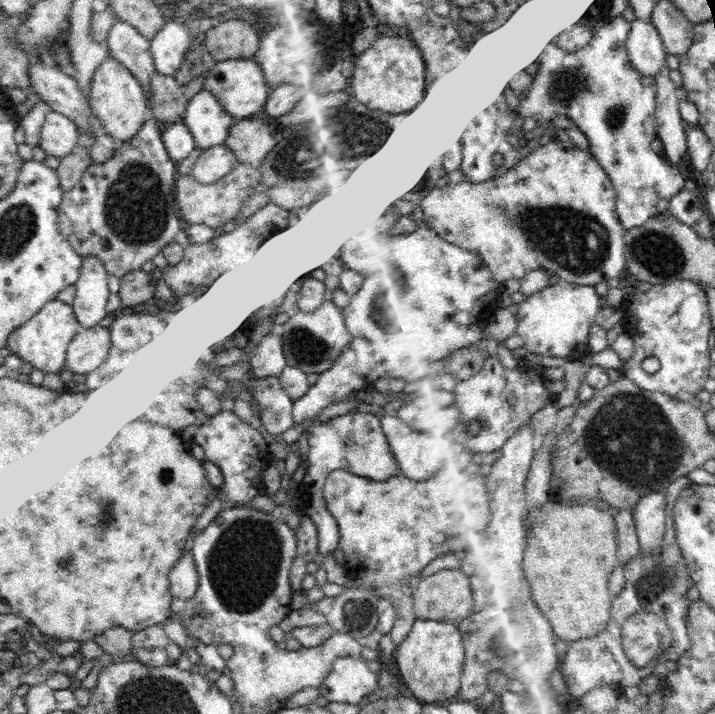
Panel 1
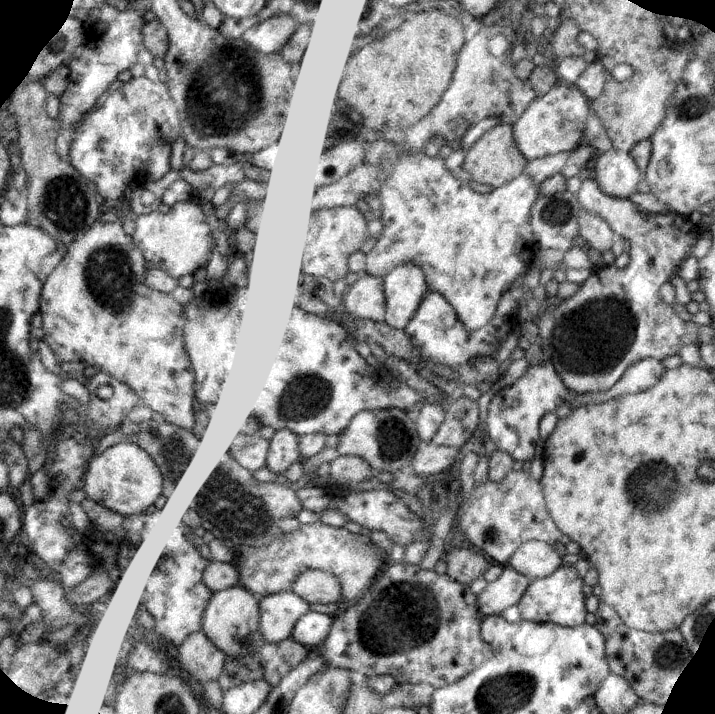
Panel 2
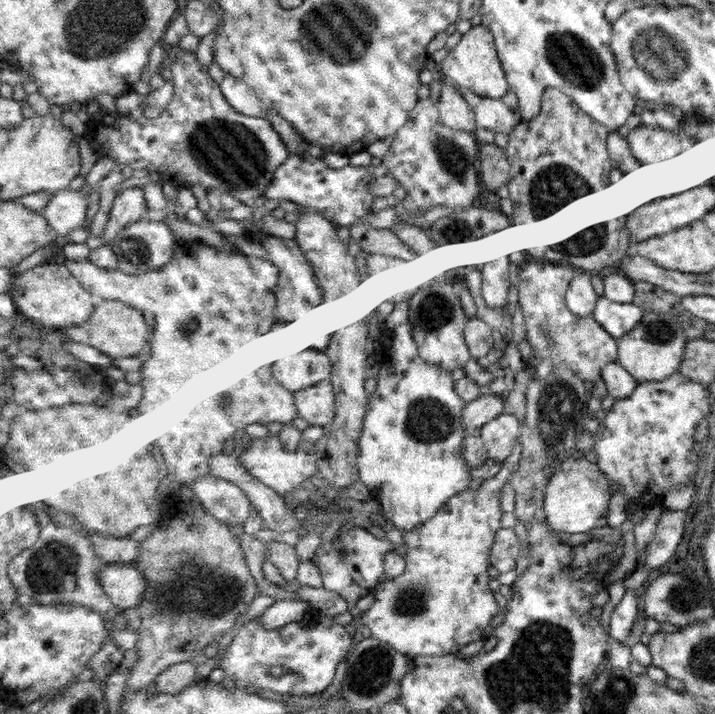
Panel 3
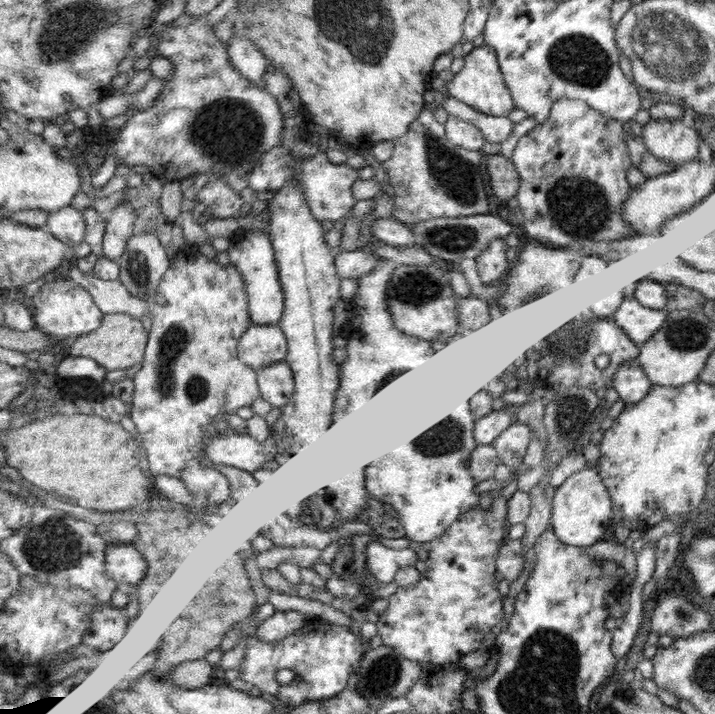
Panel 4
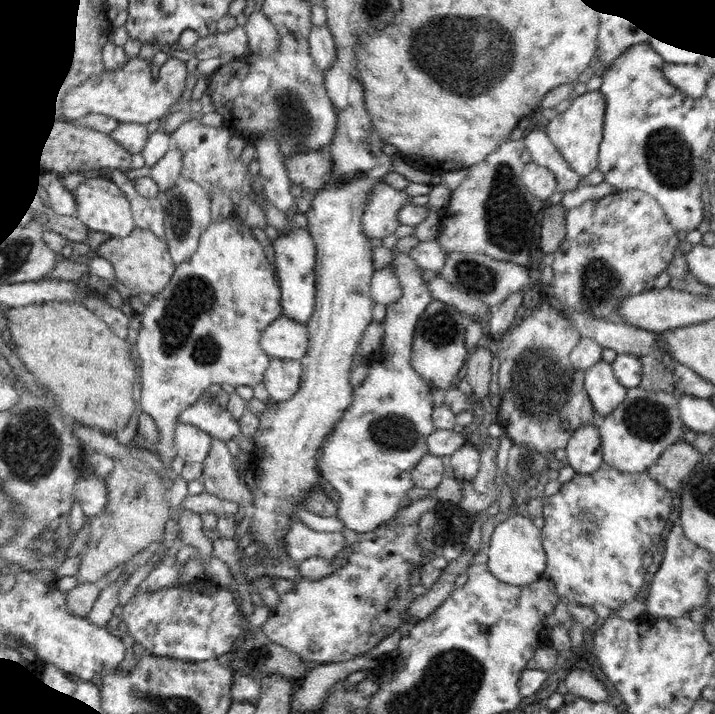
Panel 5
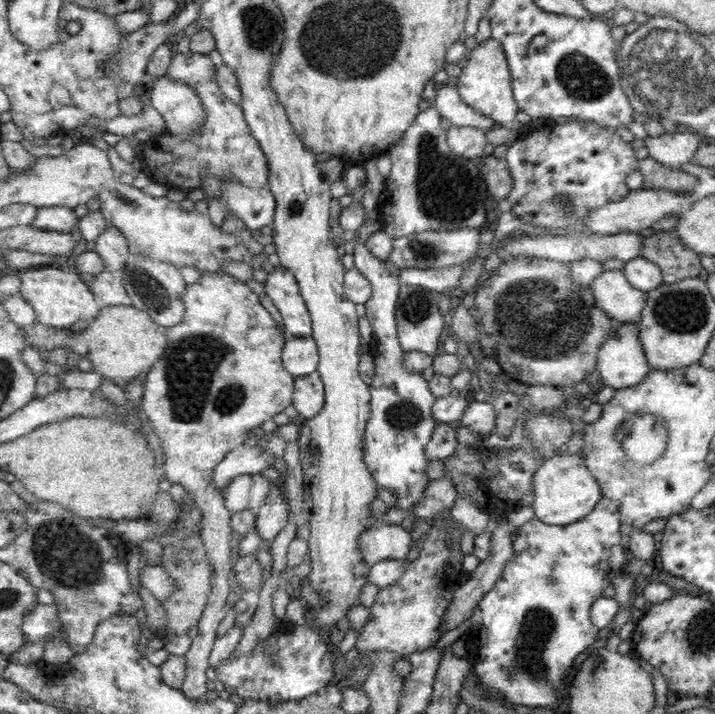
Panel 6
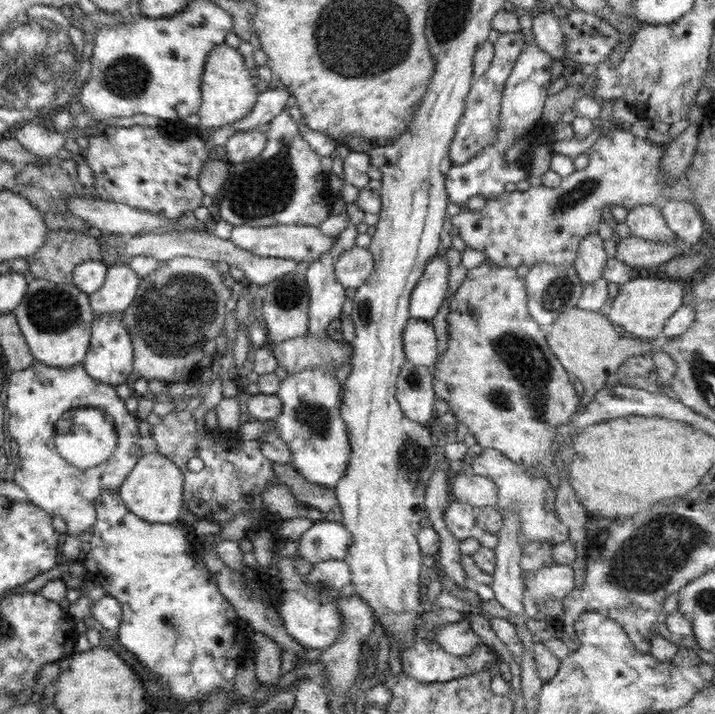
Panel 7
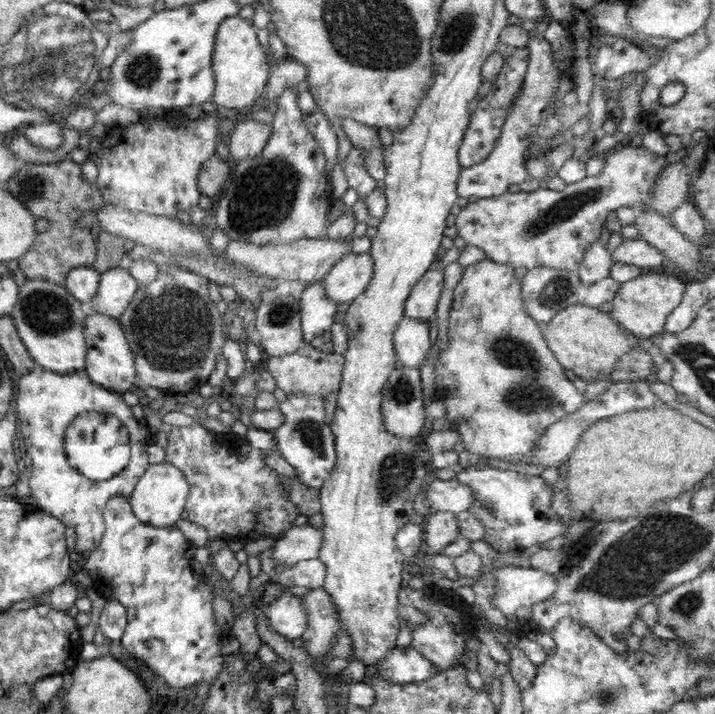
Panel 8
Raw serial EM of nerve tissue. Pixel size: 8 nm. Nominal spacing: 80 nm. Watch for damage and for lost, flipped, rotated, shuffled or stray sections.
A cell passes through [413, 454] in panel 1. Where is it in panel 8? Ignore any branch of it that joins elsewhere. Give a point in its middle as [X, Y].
[410, 339]

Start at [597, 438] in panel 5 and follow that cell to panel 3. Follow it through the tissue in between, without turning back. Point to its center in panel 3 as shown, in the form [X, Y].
[620, 383]

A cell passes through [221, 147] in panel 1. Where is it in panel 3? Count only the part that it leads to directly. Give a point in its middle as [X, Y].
[582, 299]

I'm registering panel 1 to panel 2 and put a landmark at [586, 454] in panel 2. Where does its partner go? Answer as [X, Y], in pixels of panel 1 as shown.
[160, 484]

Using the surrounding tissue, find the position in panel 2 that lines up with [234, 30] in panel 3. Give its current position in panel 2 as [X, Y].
[706, 404]

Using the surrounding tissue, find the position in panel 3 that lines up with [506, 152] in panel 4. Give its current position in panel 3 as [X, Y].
[499, 138]

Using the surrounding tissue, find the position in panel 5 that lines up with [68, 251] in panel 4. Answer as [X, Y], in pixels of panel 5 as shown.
[124, 159]

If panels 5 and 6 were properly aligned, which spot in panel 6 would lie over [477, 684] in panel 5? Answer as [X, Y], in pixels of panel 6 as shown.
[556, 633]

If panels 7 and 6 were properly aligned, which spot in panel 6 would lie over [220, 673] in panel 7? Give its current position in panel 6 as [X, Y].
[494, 667]

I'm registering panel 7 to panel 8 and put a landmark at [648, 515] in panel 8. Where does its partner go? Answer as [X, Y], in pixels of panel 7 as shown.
[652, 516]

